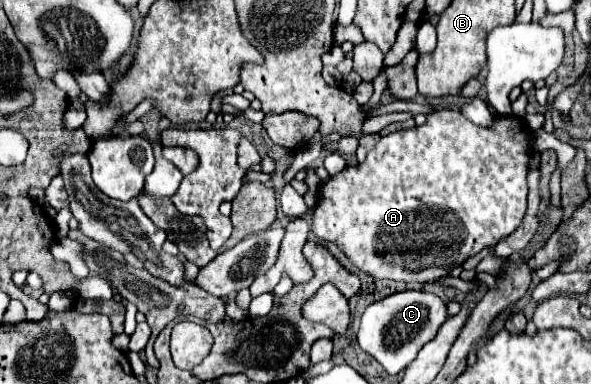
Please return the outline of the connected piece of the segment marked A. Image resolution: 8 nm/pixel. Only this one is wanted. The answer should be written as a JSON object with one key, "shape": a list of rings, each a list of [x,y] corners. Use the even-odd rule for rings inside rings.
{"shape":[[[435,109],[419,127],[383,137],[367,159],[321,185],[313,233],[335,241],[345,255],[377,279],[433,283],[485,247],[509,237],[525,217],[527,173],[535,133],[517,115],[495,115],[491,127],[471,123],[459,109]]]}

